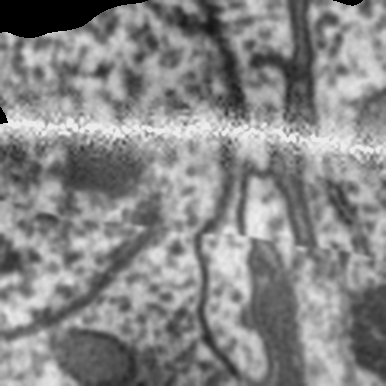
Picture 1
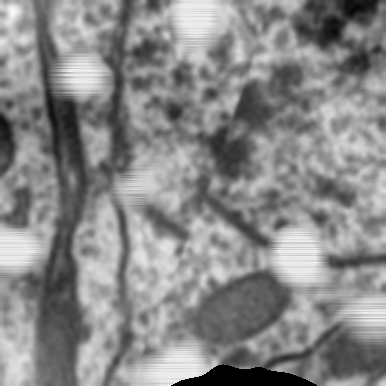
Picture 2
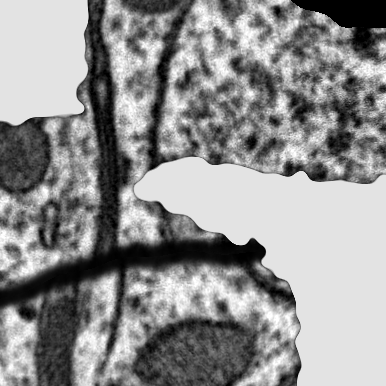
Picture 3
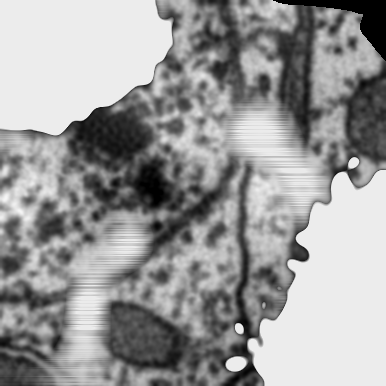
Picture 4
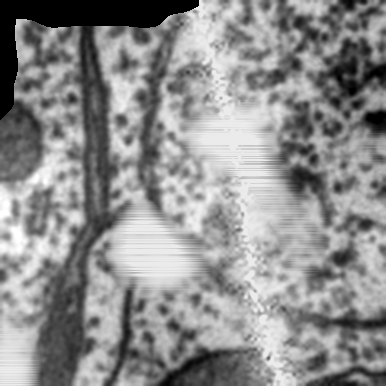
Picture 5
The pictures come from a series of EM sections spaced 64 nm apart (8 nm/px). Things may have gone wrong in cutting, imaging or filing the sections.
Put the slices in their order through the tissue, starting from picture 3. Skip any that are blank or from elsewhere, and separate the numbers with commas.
3, 5, 2, 4, 1

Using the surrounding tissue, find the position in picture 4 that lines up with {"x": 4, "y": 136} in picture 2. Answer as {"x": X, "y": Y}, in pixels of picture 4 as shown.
{"x": 354, "y": 112}

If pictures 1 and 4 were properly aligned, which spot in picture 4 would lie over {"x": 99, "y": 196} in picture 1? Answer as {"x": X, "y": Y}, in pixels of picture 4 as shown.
{"x": 104, "y": 157}

